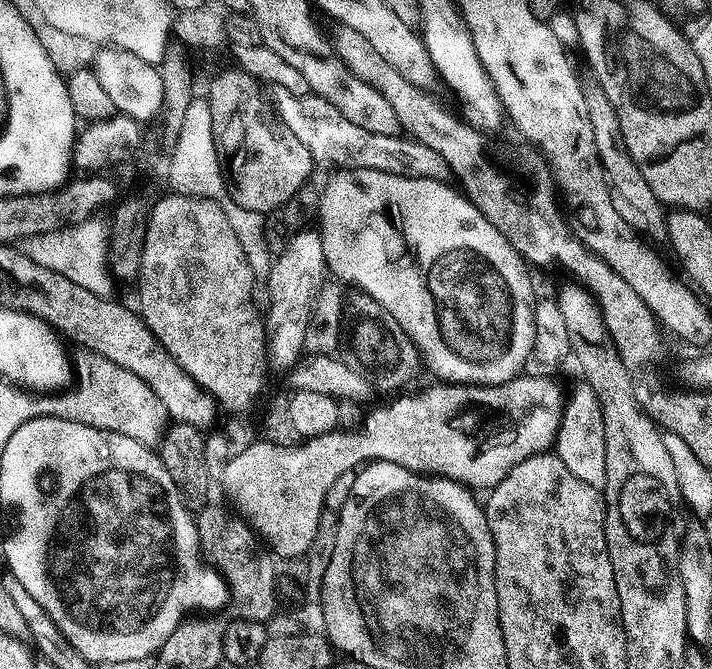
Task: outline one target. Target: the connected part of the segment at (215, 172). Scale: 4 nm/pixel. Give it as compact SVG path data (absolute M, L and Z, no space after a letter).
M197 99L190 110L186 110L186 122L182 122L182 134L178 138L178 146L174 146L174 158L166 180L172 183L171 191L177 196L197 196L218 202L226 214L226 222L230 222L230 230L234 230L234 238L238 238L238 242L242 242L242 250L246 250L246 262L250 262L253 277L268 277L274 256L266 246L264 216L254 210L246 210L246 206L238 206L238 202L230 198L224 171L220 169L214 142L214 122L210 118L207 99Z

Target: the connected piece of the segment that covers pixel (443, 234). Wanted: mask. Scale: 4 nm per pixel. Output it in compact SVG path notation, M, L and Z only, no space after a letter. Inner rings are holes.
M341 168L328 180L328 185L323 185L320 193L320 207L318 209L318 231L322 238L322 250L324 251L324 262L329 273L332 272L337 281L343 282L345 285L353 284L353 289L359 290L363 295L369 296L374 302L378 302L390 314L390 318L394 318L394 322L398 322L398 326L402 326L402 330L406 330L406 334L416 343L416 349L420 351L423 363L430 371L436 375L435 379L440 382L449 384L466 384L469 386L491 386L493 384L505 384L507 380L514 380L521 375L524 363L529 363L532 346L534 344L534 295L532 296L532 280L528 277L529 265L523 257L520 257L514 250L514 246L510 246L510 242L504 235L501 234L494 226L490 226L490 222L486 222L486 218L478 209L472 205L467 196L463 192L457 190L451 183L443 180L431 180L430 178L406 178L398 174L386 174L382 170L362 170L361 168Z

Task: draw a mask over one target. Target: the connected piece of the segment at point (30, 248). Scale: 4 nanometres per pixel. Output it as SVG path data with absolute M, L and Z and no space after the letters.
M91 218L67 224L53 232L38 233L23 241L22 251L38 266L46 266L46 270L54 270L54 274L62 274L62 278L70 278L82 290L90 290L90 294L108 296L111 293L114 277L108 270L108 233L109 225L99 218Z

